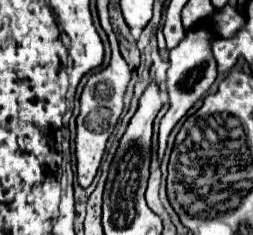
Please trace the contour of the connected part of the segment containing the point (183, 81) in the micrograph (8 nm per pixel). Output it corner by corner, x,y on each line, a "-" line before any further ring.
194,28
190,32
186,32
186,38
170,50
170,68
168,68
168,98
170,98
170,110
166,112
166,116
160,122
160,158
166,150
166,138
172,132
174,124
194,106
196,100
204,98
206,92
210,90
210,86
214,84
218,72
216,72
216,60
212,56
210,44
214,40
214,32
210,32
208,28

